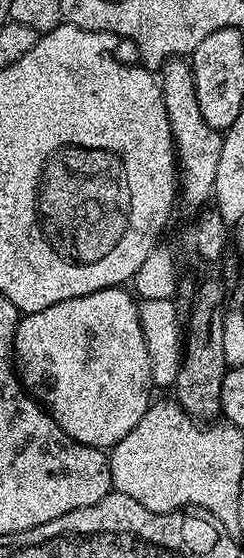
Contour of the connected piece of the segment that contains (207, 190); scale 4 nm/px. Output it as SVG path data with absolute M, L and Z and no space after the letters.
M174 57L164 64L159 71L161 96L167 109L167 117L173 134L175 158L179 168L179 199L189 207L201 209L212 200L215 185L215 169L219 166L219 149L221 148L222 132L216 131L207 121L203 121L203 113L199 113L199 103L195 97L195 81L193 68L184 58Z

